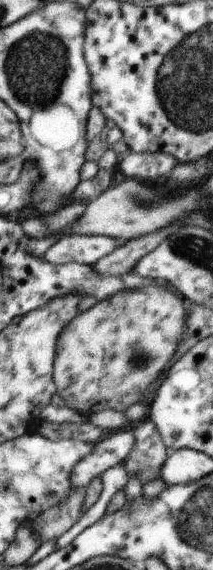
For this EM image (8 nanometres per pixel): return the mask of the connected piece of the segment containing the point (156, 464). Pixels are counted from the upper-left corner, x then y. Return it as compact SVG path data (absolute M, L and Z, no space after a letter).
M148 418L134 429L134 437L136 437L136 445L122 459L120 465L130 479L137 476L140 483L146 485L152 479L161 476L160 469L170 451L164 445L158 427Z

